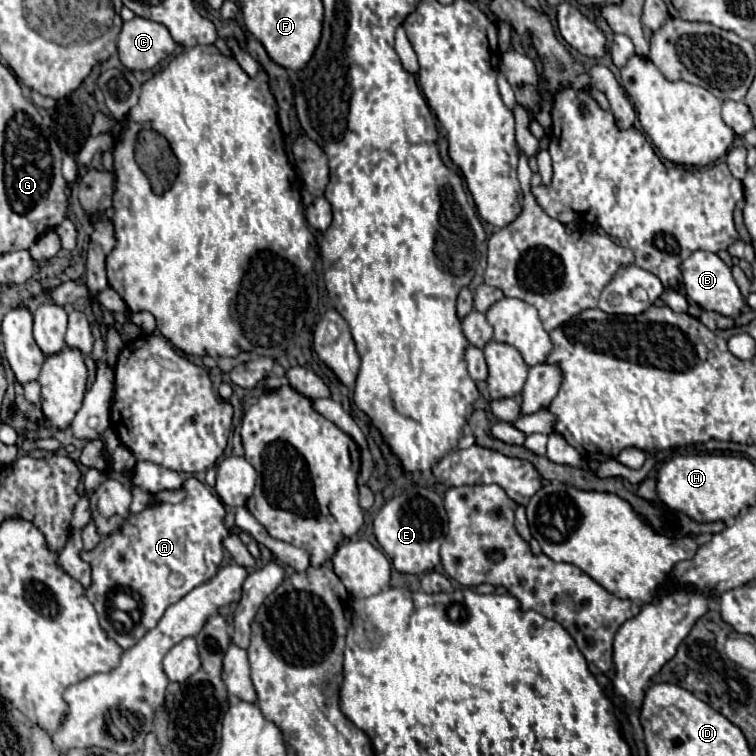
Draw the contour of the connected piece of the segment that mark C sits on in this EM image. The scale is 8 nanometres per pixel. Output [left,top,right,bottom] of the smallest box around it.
[117,17,175,71]

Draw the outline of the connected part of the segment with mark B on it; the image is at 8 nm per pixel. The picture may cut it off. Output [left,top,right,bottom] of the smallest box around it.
[679,251,745,317]

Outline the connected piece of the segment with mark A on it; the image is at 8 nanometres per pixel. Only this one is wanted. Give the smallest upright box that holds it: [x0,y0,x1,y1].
[81,477,229,649]

